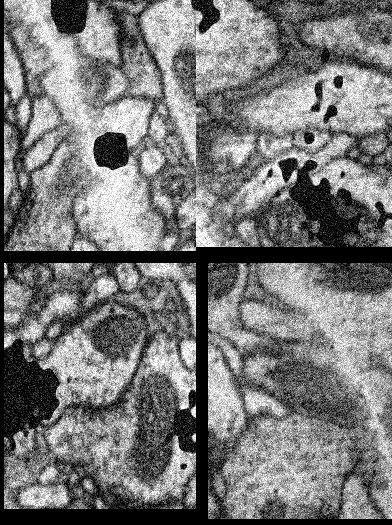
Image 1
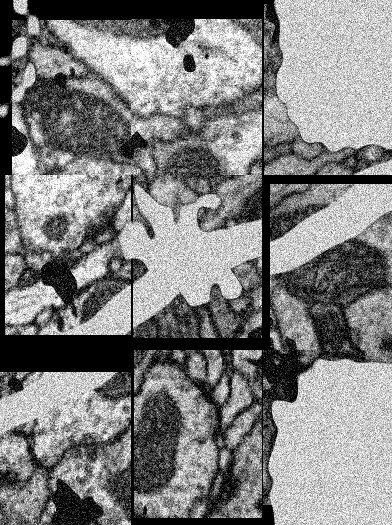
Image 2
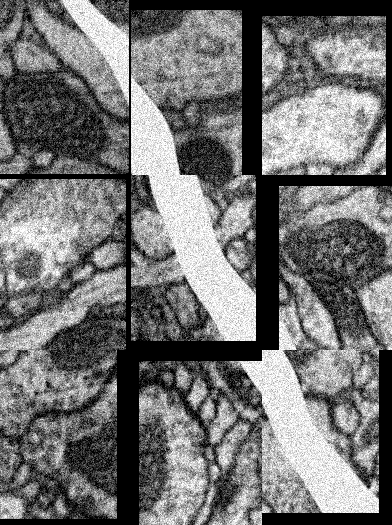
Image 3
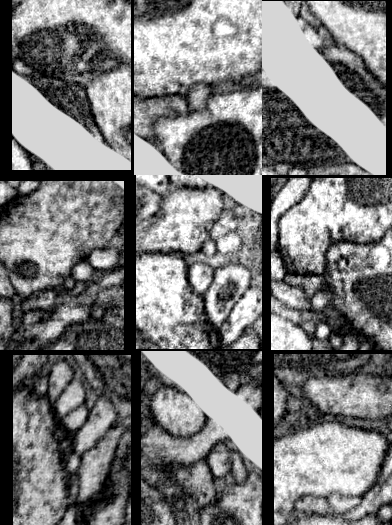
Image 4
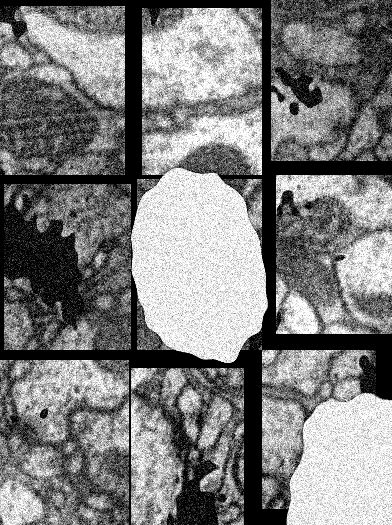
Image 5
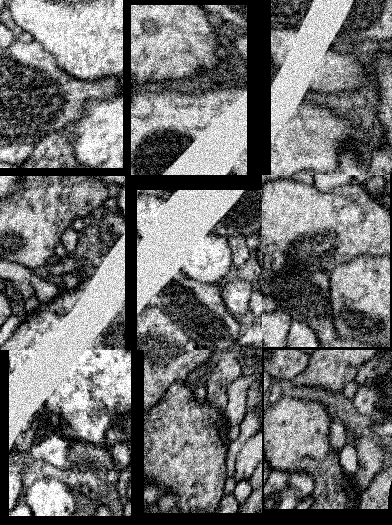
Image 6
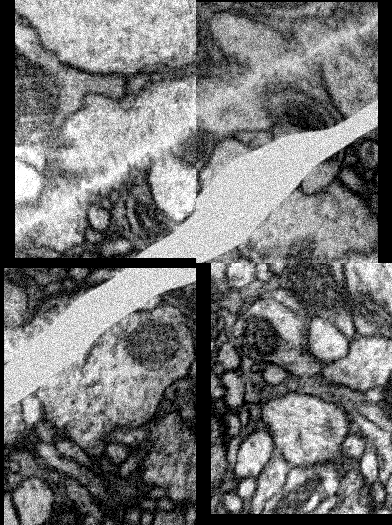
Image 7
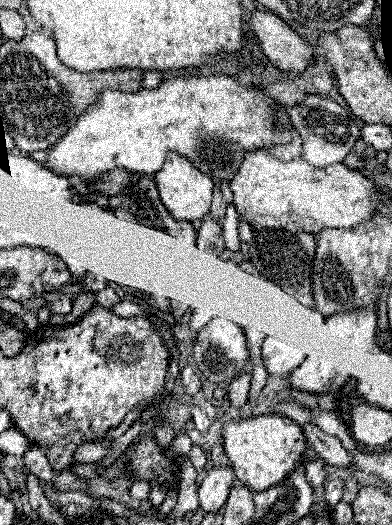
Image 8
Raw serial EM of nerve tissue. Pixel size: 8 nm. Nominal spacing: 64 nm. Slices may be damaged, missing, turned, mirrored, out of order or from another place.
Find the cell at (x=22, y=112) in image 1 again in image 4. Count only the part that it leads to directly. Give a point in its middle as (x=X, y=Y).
(x=76, y=421)

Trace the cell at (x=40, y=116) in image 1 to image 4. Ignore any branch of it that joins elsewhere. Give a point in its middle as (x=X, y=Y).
(x=104, y=415)

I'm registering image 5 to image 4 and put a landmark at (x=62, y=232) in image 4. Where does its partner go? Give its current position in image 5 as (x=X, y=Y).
(x=88, y=217)

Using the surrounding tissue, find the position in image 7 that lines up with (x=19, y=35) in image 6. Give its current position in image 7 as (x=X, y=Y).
(x=21, y=21)

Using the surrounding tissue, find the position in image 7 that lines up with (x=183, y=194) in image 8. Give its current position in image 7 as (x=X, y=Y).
(x=175, y=187)

